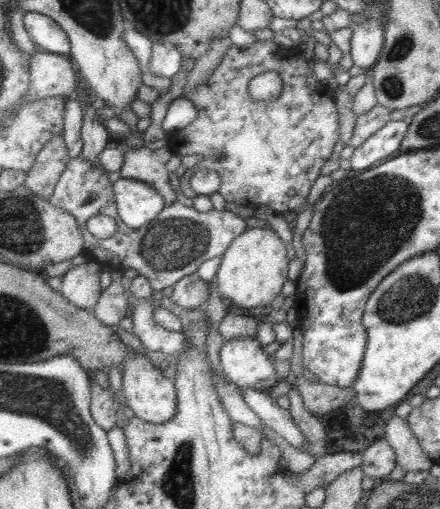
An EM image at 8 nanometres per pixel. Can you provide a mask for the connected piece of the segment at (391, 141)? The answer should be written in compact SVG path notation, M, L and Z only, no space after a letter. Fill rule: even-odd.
M389 119L377 132L364 140L348 158L351 173L366 171L393 158L399 150L405 136L409 121Z

